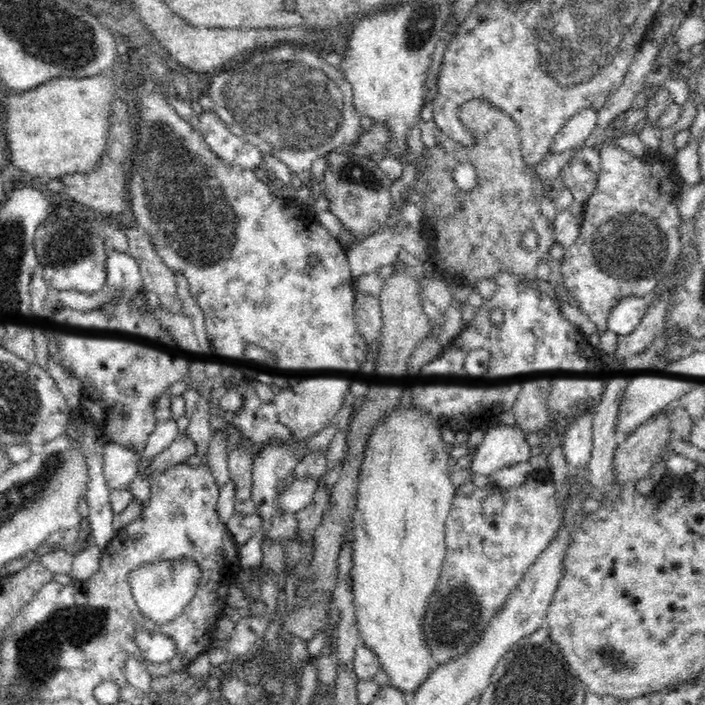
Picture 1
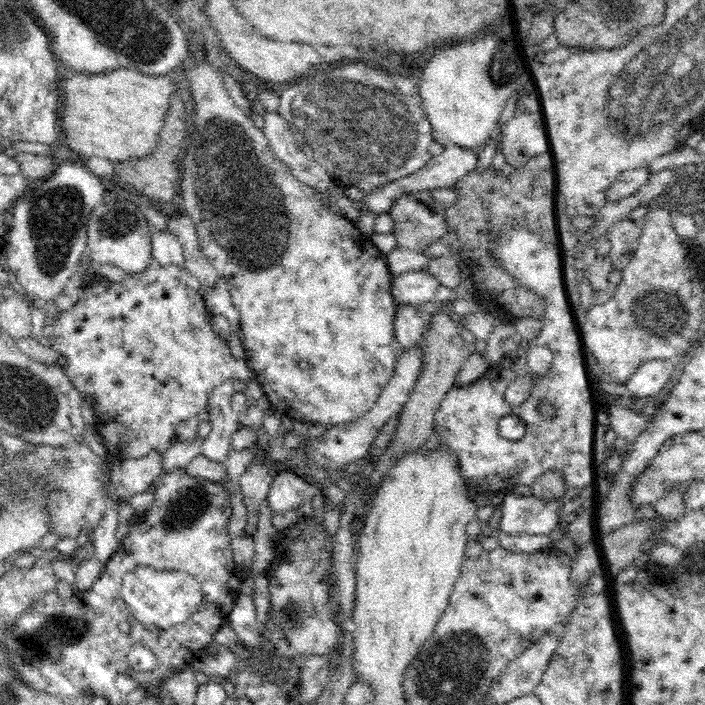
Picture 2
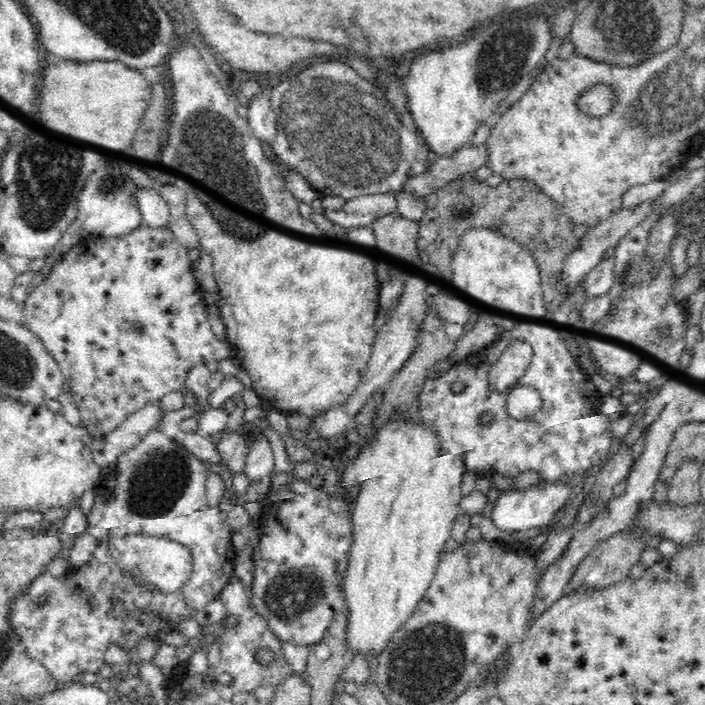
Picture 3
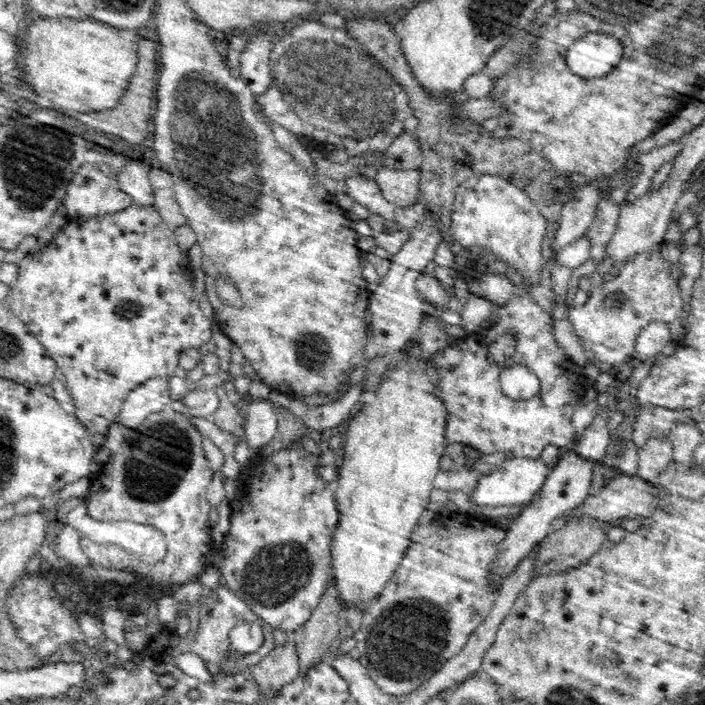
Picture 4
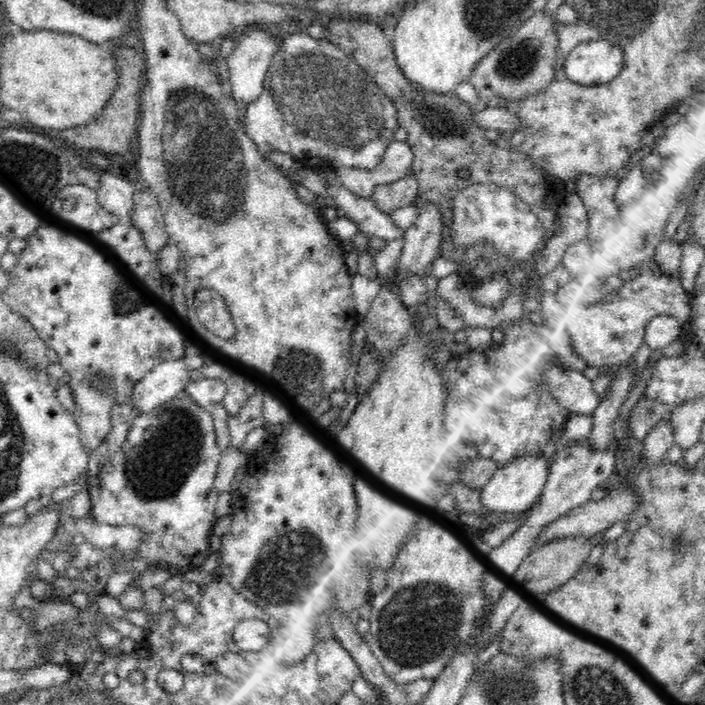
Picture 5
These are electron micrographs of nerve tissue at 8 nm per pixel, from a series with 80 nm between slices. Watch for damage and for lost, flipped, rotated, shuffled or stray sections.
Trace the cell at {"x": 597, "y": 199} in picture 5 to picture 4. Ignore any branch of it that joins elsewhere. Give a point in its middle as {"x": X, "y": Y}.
{"x": 607, "y": 217}

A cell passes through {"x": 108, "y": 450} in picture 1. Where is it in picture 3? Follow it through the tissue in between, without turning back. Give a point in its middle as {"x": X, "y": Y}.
{"x": 106, "y": 453}

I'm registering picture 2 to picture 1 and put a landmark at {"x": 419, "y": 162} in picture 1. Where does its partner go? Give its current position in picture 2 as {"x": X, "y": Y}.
{"x": 481, "y": 199}

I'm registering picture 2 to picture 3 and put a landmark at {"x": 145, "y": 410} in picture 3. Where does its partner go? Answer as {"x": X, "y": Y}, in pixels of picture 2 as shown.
{"x": 168, "y": 438}

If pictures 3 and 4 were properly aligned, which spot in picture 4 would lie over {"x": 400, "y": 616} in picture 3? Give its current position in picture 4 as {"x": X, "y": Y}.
{"x": 379, "y": 592}

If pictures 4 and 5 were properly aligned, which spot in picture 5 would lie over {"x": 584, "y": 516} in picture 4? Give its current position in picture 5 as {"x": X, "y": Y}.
{"x": 580, "y": 521}

